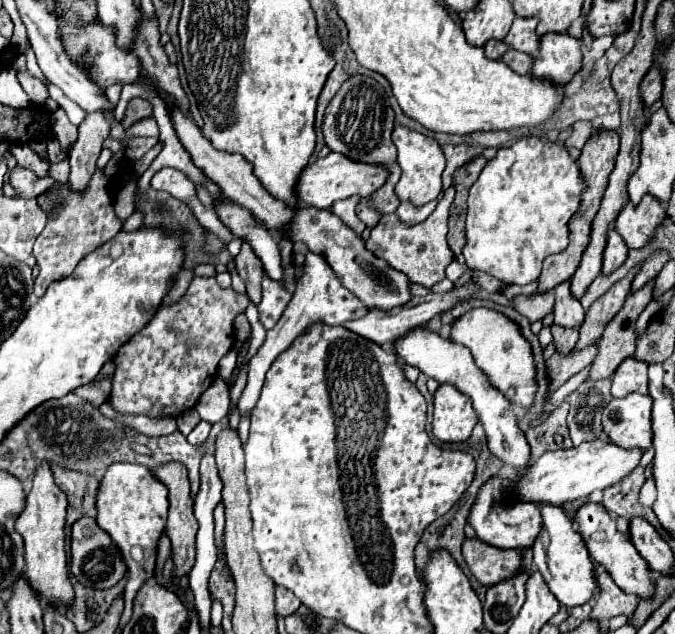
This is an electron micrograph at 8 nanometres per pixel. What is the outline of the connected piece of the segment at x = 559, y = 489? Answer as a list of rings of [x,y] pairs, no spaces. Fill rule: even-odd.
[[[592,440],[582,442],[576,448],[570,450],[554,450],[546,452],[542,458],[538,458],[534,464],[528,466],[524,476],[516,484],[516,498],[528,500],[528,502],[550,502],[550,504],[566,504],[572,500],[588,498],[594,490],[604,490],[606,486],[614,486],[616,482],[622,482],[636,466],[640,466],[644,452],[640,448],[626,450],[622,446],[616,446],[612,442],[604,440]]]

